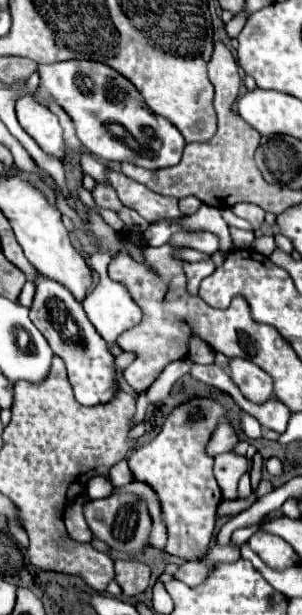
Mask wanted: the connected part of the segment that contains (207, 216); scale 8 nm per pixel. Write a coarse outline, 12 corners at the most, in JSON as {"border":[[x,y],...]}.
{"border":[[202,204],[186,216],[184,230],[210,230],[220,236],[220,250],[232,246],[220,210]]}

